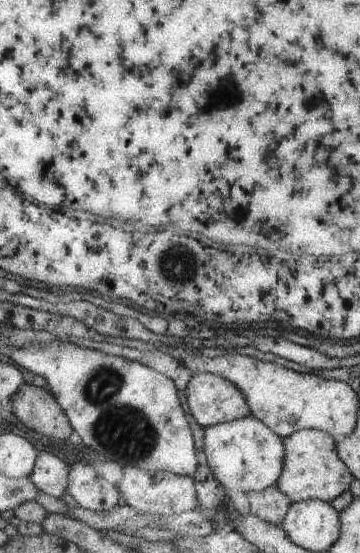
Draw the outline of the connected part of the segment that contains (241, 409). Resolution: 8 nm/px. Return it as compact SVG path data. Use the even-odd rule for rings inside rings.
M193 372L185 385L183 403L199 427L241 419L250 415L241 391L227 379L209 372Z

